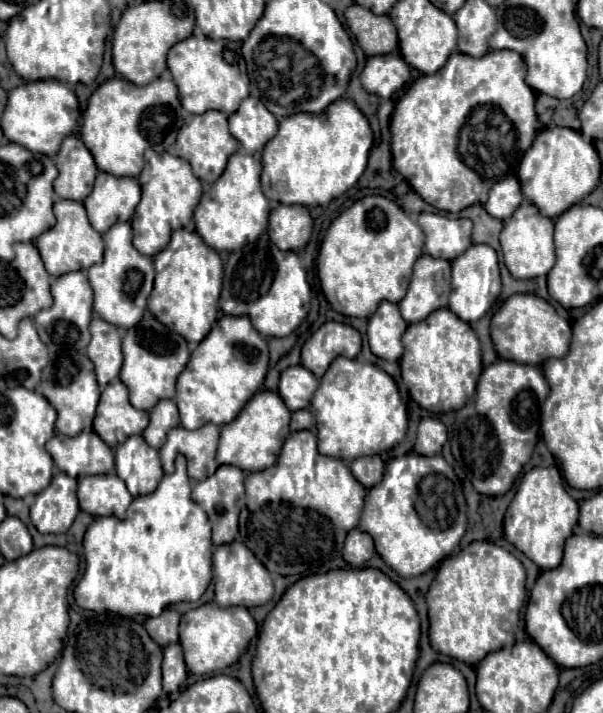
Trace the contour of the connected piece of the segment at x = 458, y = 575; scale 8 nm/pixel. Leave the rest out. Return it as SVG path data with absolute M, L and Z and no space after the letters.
M471 543L441 563L437 577L429 587L431 647L463 663L479 663L487 653L515 643L519 611L525 599L525 567L521 561L495 543Z

